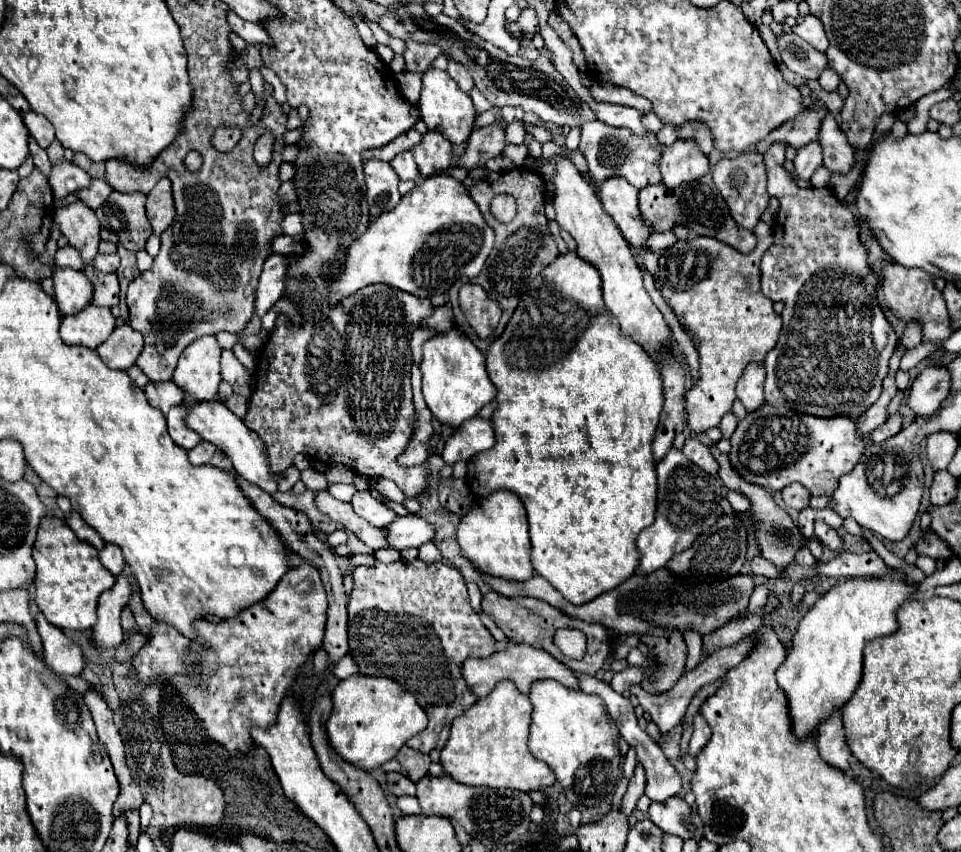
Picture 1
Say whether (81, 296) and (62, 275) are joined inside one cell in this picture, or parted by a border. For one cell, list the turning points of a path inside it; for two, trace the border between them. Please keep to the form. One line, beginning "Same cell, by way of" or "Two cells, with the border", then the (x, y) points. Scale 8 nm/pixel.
Same cell, by way of (81, 294)

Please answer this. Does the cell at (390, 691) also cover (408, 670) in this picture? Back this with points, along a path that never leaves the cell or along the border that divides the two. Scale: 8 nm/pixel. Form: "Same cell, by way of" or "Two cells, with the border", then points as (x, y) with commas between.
Two cells, with the border (359, 673), (390, 678), (398, 682), (405, 690), (413, 694), (417, 702), (425, 710), (428, 716), (427, 727), (410, 740), (407, 740), (406, 745)

